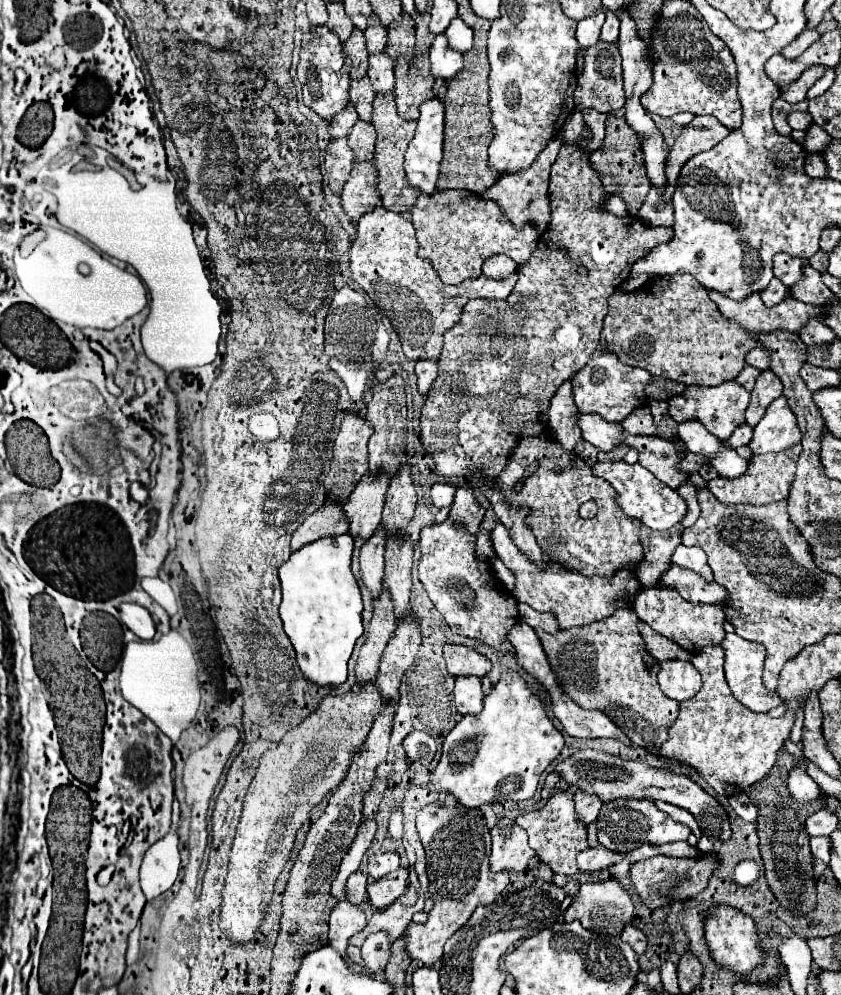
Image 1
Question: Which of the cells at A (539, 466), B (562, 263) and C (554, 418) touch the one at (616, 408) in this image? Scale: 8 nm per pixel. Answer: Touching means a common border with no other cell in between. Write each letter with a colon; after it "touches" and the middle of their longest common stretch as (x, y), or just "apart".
A: apart
B: touches (585, 364)
C: touches (573, 396)

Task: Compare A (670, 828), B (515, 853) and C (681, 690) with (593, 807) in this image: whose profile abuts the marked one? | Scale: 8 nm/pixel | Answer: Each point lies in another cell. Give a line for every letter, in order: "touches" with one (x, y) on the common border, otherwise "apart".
A: touches (599, 812)
B: apart
C: apart

